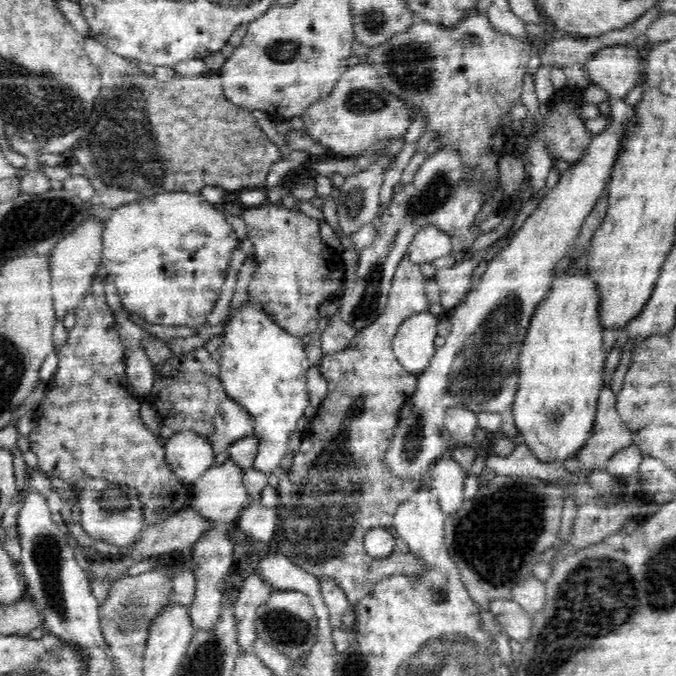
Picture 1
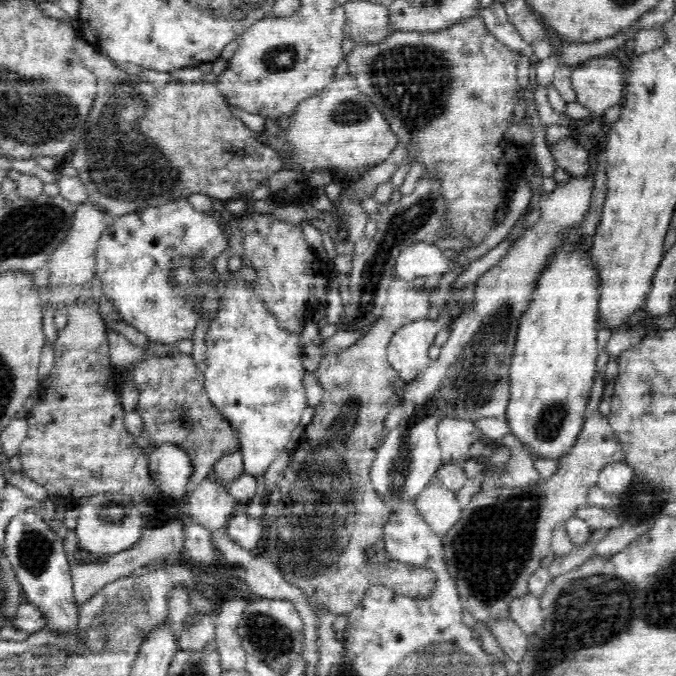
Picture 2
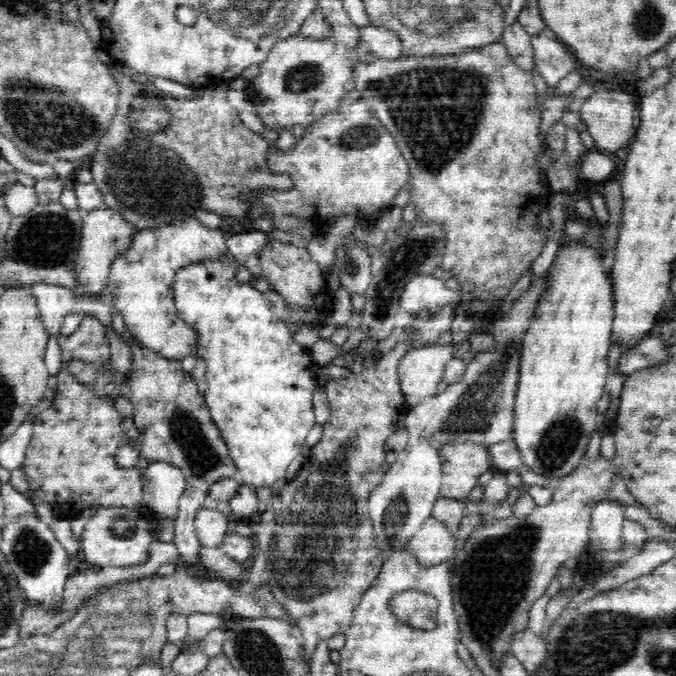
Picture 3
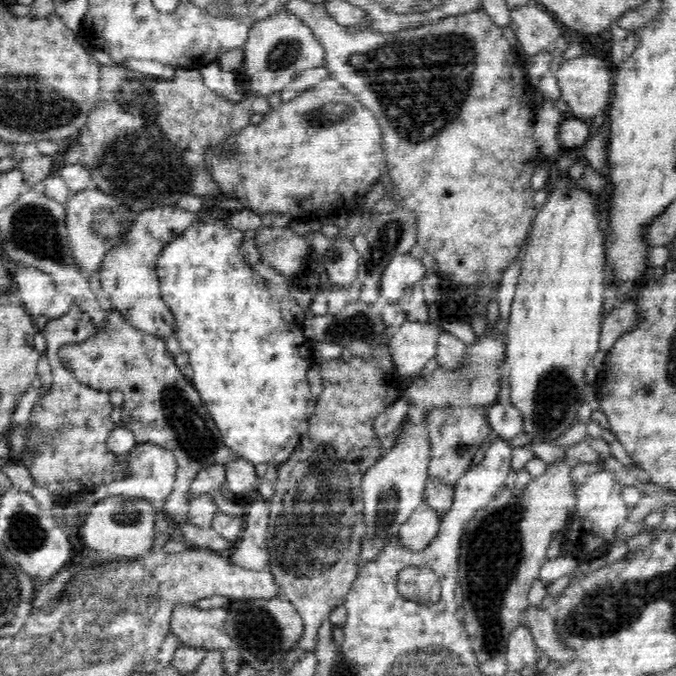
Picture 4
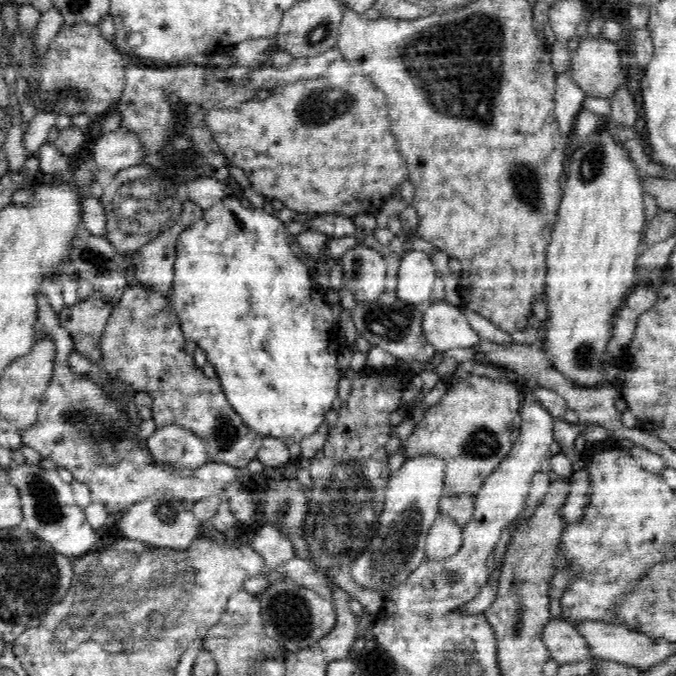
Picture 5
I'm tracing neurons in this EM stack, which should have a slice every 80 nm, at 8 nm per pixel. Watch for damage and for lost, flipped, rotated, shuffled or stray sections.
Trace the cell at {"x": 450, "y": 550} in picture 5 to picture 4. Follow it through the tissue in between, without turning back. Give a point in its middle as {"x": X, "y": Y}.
{"x": 416, "y": 535}

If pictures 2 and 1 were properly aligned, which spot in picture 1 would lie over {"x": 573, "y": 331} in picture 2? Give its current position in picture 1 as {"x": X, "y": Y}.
{"x": 582, "y": 321}

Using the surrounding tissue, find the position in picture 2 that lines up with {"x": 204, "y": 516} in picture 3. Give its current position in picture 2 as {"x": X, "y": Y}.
{"x": 204, "y": 501}

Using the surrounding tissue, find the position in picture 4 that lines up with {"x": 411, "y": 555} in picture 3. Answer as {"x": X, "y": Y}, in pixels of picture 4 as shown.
{"x": 408, "y": 527}

